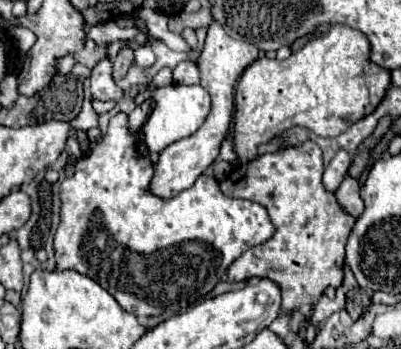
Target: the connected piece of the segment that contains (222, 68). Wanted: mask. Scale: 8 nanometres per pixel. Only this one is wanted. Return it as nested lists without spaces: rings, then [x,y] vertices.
[[[212,23],[208,27],[208,35],[202,47],[202,53],[198,57],[198,69],[200,69],[200,85],[210,93],[212,97],[212,111],[198,129],[198,133],[180,139],[172,145],[168,145],[156,165],[154,165],[154,175],[150,181],[150,193],[160,197],[160,199],[172,199],[184,189],[190,189],[194,181],[204,173],[204,169],[216,159],[220,151],[220,143],[226,137],[232,115],[234,115],[234,85],[240,79],[242,71],[256,59],[256,47],[246,43],[246,41],[234,41],[224,33],[224,29],[218,23]]]

